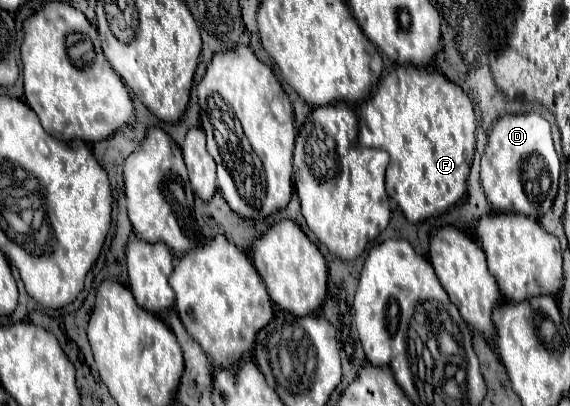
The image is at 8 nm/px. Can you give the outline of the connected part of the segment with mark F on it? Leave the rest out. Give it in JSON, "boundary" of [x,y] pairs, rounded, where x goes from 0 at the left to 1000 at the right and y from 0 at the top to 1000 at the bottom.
{"boundary":[[[726,160],[691,165],[670,195],[632,278],[632,352],[639,362],[674,367],[684,382],[677,421],[677,470],[698,500],[719,549],[775,530],[786,510],[807,500],[818,480],[821,426],[832,387],[832,318],[839,298],[821,234],[768,170],[737,170]]]}

